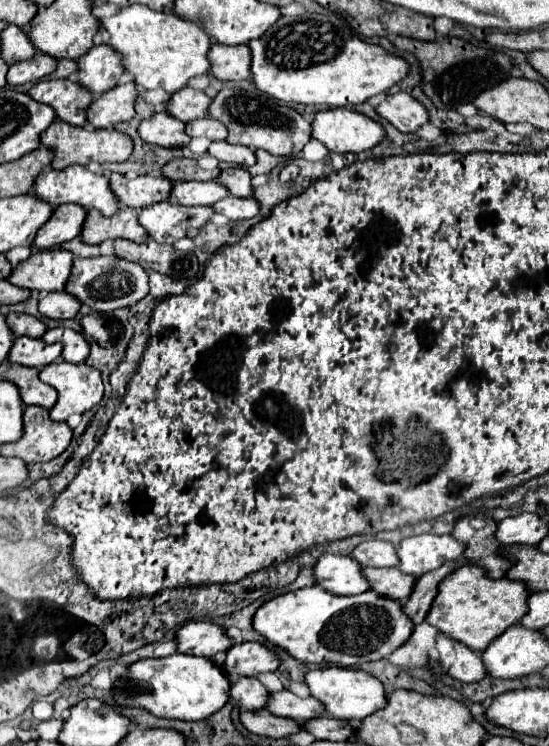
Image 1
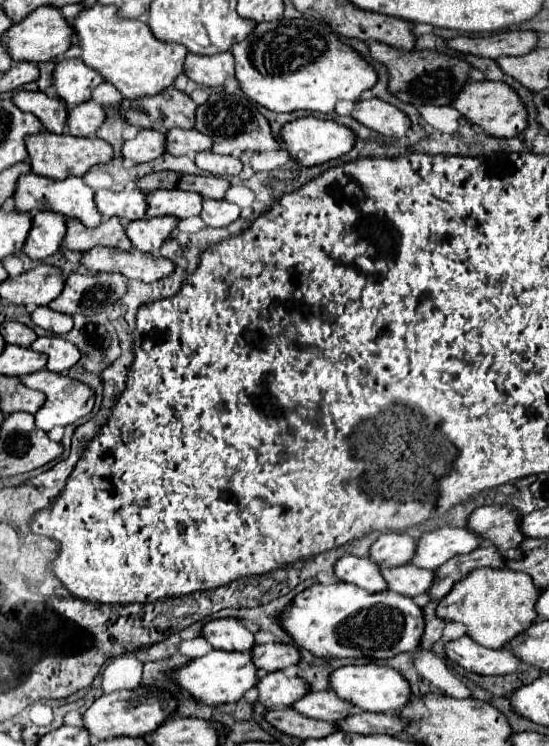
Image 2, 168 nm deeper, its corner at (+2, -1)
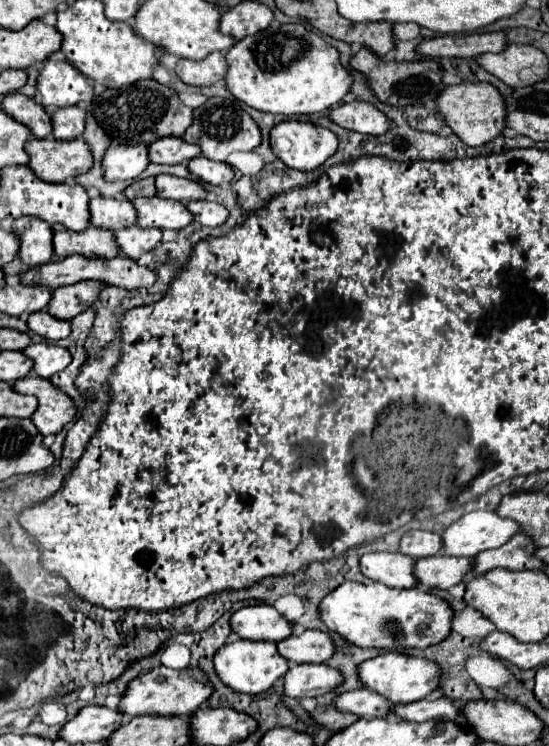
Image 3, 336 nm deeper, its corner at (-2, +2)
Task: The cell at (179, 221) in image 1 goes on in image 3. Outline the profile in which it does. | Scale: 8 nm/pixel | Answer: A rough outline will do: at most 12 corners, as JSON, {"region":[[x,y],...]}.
{"region":[[113,230],[119,254],[137,260],[161,240],[161,230]]}

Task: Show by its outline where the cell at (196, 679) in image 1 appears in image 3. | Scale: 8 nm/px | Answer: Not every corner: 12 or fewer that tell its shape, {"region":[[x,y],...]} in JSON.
{"region":[[239,640],[215,654],[219,678],[259,694],[285,676],[275,642]]}

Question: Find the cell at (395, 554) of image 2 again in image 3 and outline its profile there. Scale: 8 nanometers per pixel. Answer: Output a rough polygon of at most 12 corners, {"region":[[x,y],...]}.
{"region":[[409,530],[401,538],[401,552],[427,558],[441,552],[435,532]]}

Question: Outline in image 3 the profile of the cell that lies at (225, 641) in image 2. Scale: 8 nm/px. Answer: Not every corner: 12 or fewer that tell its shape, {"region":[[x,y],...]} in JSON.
{"region":[[267,604],[237,610],[245,640],[281,642],[293,622]]}

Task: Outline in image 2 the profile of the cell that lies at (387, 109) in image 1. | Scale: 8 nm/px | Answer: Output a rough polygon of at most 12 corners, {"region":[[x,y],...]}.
{"region":[[379,97],[357,101],[351,115],[393,139],[405,137],[411,121]]}

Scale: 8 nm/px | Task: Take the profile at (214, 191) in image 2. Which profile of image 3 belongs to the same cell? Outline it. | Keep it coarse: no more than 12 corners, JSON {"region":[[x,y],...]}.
{"region":[[157,176],[157,196],[203,200],[201,184],[177,176]]}

